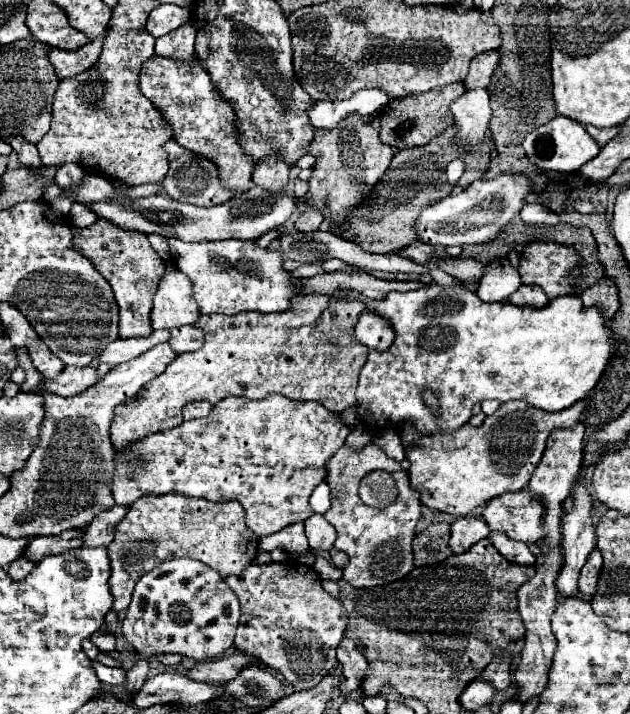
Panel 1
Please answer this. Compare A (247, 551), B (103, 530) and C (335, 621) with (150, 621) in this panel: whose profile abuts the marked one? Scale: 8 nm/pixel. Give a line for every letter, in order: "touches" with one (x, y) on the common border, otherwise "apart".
A: touches (168, 559)
B: apart
C: touches (239, 607)

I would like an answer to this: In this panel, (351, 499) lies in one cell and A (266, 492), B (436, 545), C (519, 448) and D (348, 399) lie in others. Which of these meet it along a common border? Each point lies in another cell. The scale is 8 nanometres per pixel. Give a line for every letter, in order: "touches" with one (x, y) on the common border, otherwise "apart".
A: touches (327, 462)
B: touches (411, 551)
C: touches (414, 488)
D: apart

